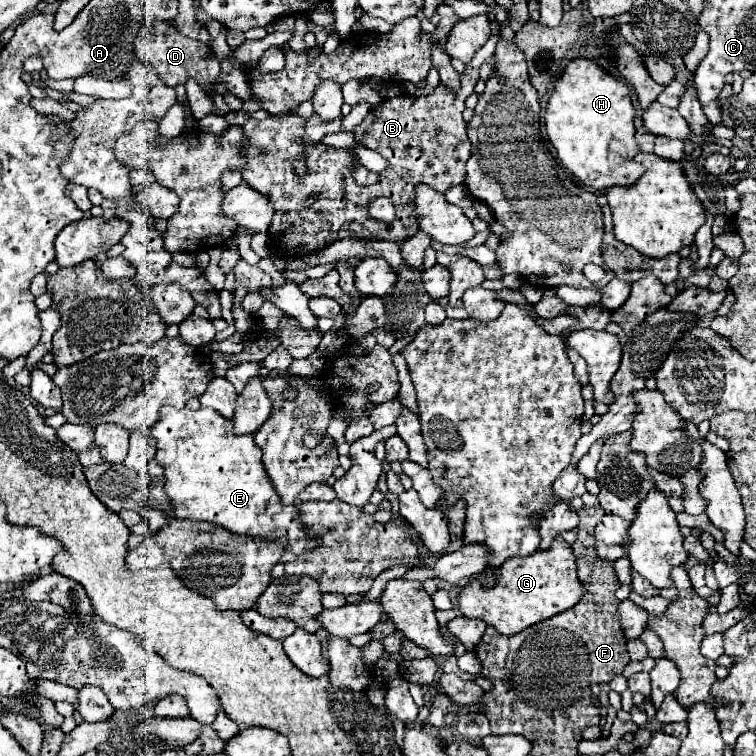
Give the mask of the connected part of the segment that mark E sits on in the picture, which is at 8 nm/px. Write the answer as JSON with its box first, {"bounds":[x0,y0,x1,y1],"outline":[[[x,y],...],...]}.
{"bounds":[151,408,307,540],"outline":[[[161,408],[159,420],[151,426],[157,440],[155,460],[165,468],[165,494],[173,506],[175,518],[203,520],[225,530],[261,540],[297,540],[307,538],[303,524],[295,520],[295,506],[283,508],[275,488],[267,480],[261,464],[261,452],[253,436],[235,436],[231,420],[211,408],[177,410]]]}

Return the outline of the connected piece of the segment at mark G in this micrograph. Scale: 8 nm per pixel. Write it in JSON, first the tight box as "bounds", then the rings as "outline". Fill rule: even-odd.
{"bounds":[457,536,585,636],"outline":[[[555,536],[551,548],[547,550],[537,550],[531,556],[517,556],[505,560],[505,564],[493,570],[493,578],[495,584],[491,588],[485,588],[483,576],[479,574],[467,586],[461,588],[457,602],[463,616],[481,618],[505,636],[521,632],[531,624],[537,624],[557,612],[575,606],[585,594],[585,588],[579,584],[577,578],[571,546],[561,536]]]}

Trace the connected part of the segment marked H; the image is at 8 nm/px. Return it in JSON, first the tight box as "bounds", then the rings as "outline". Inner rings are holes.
{"bounds":[545,58,645,190],"outline":[[[575,58],[557,78],[545,110],[545,128],[561,164],[577,178],[595,190],[611,186],[629,186],[645,172],[635,164],[633,156],[639,152],[633,138],[635,110],[631,106],[629,86],[607,74],[595,60]]]}

